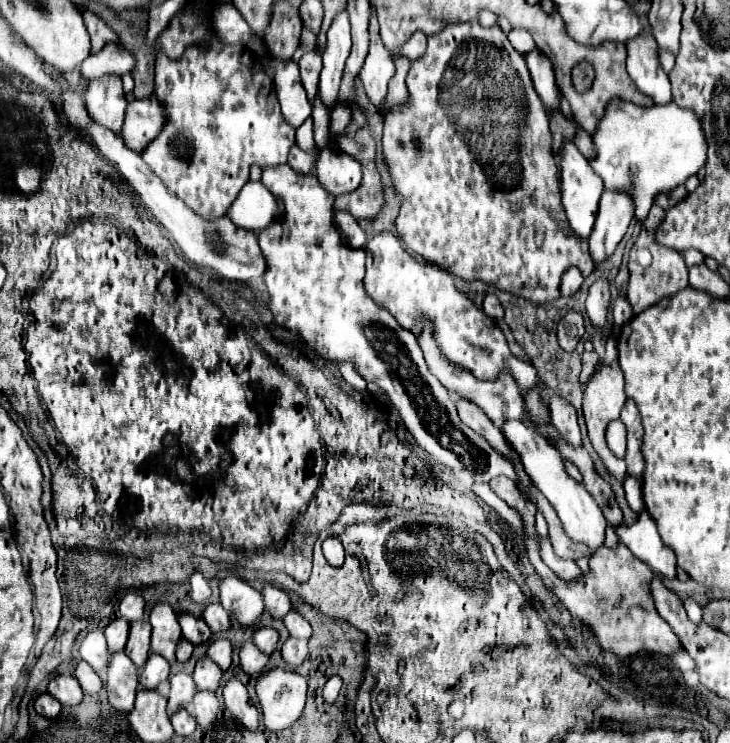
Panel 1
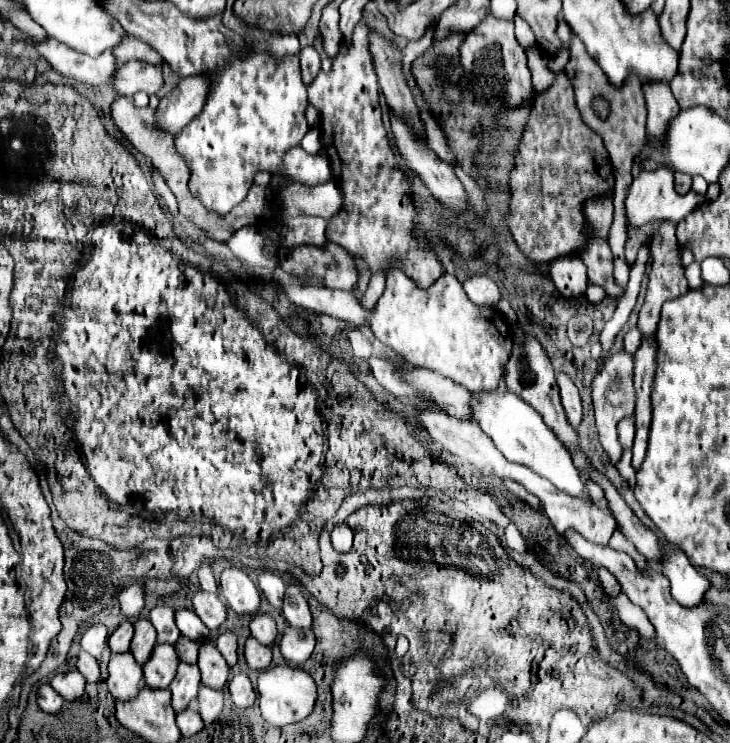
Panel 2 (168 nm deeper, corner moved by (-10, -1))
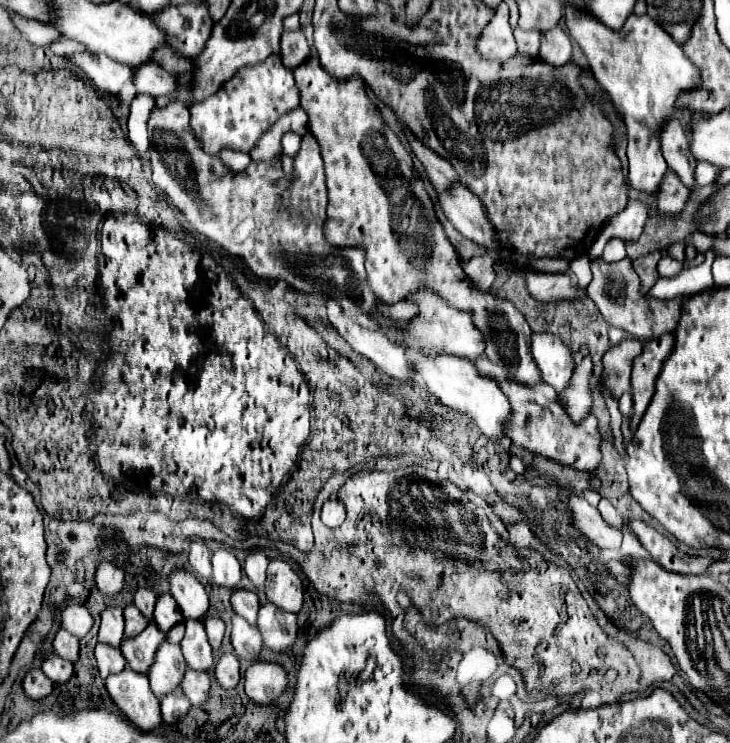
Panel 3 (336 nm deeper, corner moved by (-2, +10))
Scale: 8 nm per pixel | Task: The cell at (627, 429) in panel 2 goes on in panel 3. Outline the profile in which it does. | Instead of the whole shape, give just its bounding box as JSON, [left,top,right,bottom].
[619,393,633,421]

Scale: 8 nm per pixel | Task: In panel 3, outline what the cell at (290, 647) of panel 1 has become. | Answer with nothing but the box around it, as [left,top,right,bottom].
[257,603,299,651]

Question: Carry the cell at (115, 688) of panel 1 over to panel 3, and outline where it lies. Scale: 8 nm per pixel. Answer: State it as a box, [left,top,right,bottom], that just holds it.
[95,643,125,679]

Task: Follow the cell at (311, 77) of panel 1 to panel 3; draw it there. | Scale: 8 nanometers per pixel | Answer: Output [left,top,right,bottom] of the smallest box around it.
[281,31,309,69]

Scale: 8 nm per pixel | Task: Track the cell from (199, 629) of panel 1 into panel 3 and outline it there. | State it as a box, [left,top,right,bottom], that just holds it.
[153,593,183,633]

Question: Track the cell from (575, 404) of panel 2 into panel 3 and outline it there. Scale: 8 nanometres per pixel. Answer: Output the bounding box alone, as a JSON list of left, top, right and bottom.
[531,333,575,395]

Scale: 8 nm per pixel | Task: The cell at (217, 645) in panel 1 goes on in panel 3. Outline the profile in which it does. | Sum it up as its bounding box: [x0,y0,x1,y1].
[203,615,225,651]

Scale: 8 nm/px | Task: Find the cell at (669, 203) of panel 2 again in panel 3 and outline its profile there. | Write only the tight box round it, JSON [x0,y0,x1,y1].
[565,9,701,193]

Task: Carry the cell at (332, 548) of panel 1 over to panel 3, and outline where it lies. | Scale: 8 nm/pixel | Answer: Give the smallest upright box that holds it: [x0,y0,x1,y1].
[321,497,345,527]

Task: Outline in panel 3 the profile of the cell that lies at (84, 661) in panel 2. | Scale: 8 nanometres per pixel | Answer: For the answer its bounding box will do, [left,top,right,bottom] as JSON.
[53,629,79,661]

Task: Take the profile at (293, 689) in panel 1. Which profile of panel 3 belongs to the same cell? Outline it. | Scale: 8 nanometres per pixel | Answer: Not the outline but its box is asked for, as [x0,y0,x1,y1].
[245,661,287,703]

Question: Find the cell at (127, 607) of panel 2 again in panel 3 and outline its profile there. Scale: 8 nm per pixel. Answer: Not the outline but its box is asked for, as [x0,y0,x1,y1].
[95,561,123,595]

